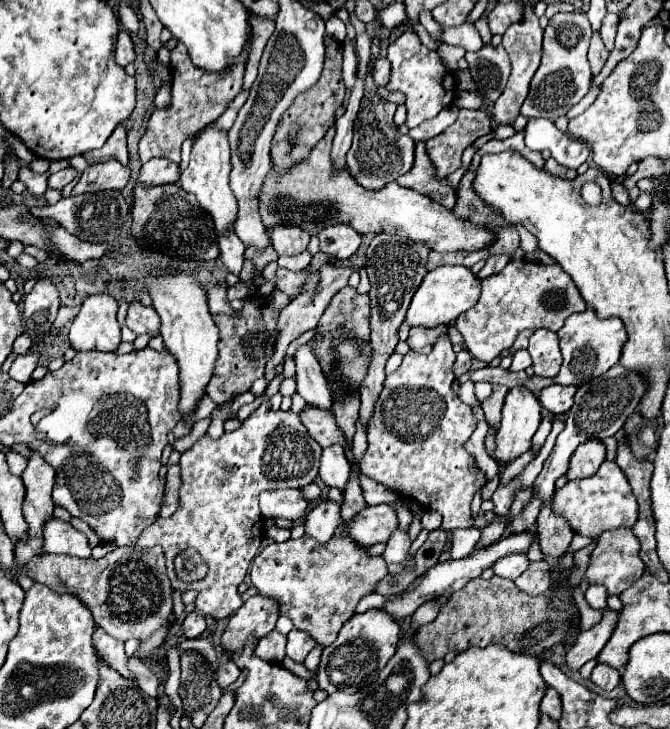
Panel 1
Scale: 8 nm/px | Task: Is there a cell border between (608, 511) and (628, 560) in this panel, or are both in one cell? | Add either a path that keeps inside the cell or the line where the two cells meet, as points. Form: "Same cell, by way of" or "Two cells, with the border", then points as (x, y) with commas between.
Two cells, with the border (597, 537), (599, 537), (599, 535), (602, 535), (605, 531), (610, 531), (611, 529), (632, 529)

